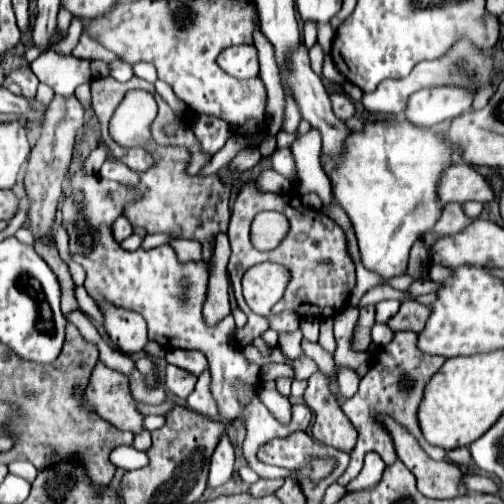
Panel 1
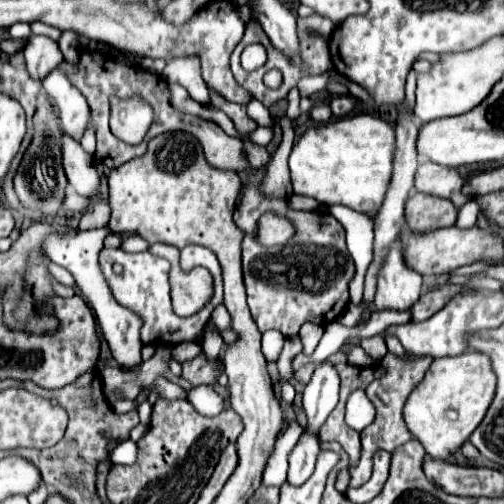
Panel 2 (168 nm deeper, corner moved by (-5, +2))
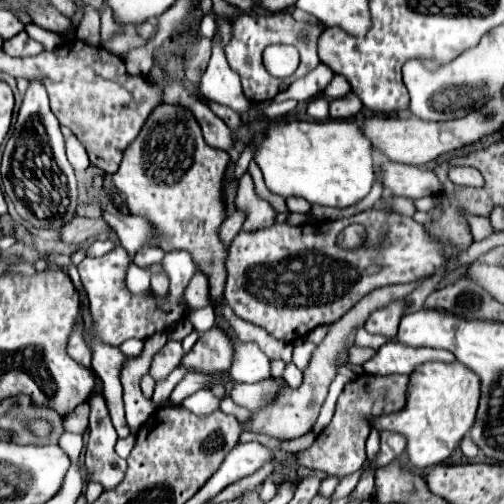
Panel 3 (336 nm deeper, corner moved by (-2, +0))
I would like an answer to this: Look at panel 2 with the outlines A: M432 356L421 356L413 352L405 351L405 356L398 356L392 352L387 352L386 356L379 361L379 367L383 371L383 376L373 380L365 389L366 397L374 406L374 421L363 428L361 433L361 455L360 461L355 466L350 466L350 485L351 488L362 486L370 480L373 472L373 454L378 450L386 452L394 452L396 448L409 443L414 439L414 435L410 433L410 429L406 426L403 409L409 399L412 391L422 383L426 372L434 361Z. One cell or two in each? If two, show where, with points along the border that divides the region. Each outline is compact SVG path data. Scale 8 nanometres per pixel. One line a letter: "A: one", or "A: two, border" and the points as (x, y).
A: one

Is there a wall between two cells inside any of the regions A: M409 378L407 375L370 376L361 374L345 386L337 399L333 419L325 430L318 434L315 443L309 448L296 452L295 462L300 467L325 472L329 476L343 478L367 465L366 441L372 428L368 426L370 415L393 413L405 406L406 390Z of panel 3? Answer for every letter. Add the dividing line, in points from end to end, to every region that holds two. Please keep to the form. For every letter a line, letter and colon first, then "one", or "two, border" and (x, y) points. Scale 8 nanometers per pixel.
A: one

